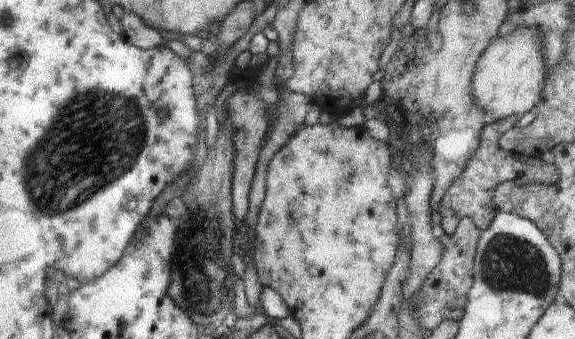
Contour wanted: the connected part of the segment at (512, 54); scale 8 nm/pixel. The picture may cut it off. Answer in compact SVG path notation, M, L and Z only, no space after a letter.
M514 29L507 36L500 36L489 43L476 64L473 76L477 107L492 114L494 120L510 115L522 117L526 112L534 111L547 78L542 47L543 35L537 29Z

